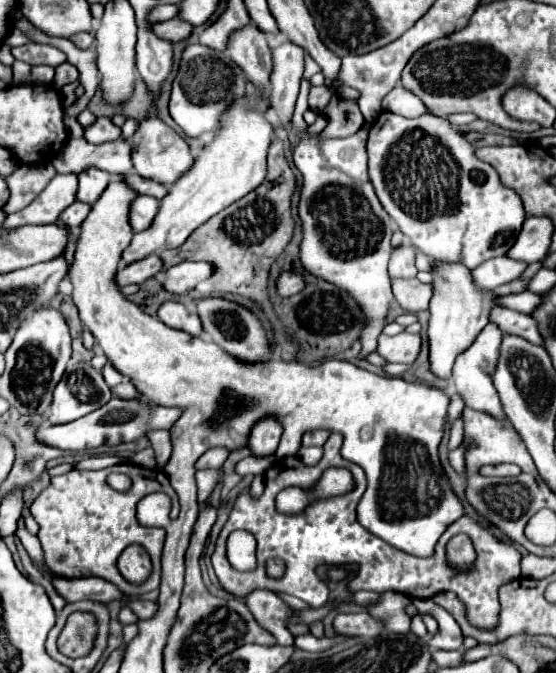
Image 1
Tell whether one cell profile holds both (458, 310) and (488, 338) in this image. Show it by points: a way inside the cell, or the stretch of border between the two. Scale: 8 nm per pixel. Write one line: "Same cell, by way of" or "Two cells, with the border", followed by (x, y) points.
Two cells, with the border (451, 381), (455, 359), (459, 356), (459, 353), (462, 353), (473, 344), (477, 335), (483, 330), (483, 327), (490, 322)

